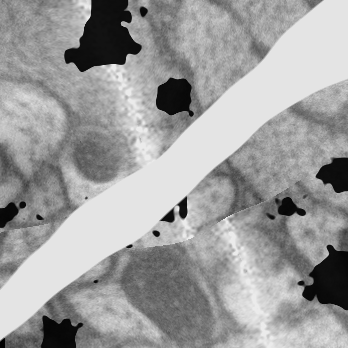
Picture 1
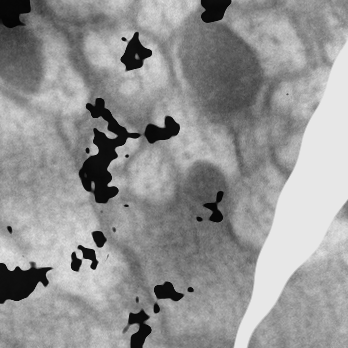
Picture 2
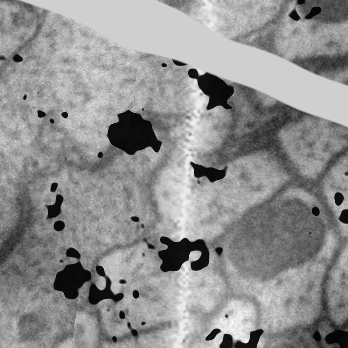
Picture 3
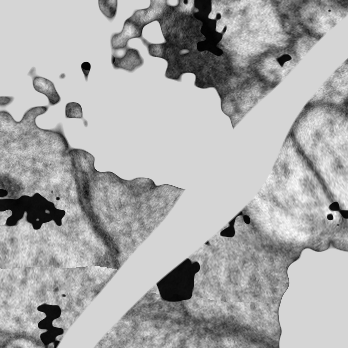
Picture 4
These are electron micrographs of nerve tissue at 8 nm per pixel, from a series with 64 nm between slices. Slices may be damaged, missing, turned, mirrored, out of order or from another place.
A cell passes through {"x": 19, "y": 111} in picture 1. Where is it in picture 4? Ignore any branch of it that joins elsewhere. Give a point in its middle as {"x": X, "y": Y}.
{"x": 283, "y": 194}

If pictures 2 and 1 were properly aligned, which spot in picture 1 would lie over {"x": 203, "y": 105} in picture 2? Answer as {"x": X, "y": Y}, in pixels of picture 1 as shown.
{"x": 181, "y": 265}

